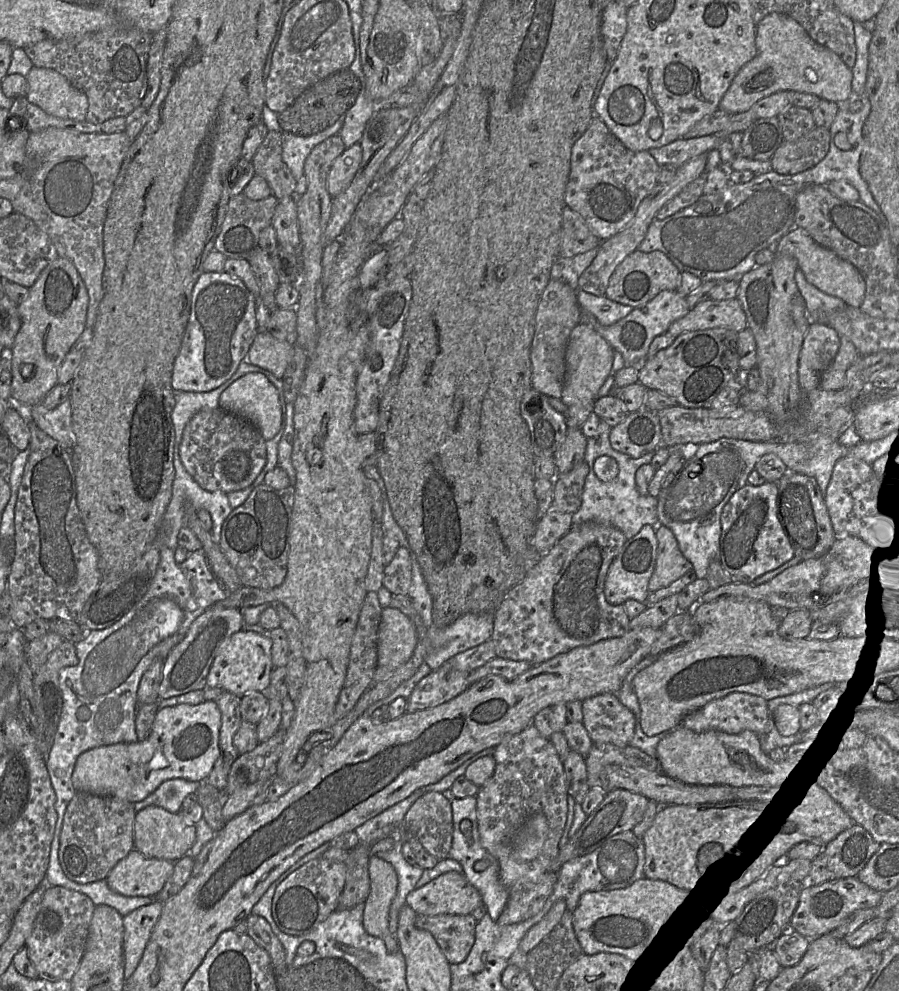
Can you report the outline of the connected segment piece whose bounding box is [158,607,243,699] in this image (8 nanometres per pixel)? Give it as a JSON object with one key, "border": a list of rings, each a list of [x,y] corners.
{"border":[[[208,608],[189,626],[185,637],[175,645],[163,660],[159,699],[180,696],[206,687],[206,678],[211,665],[228,639],[243,627],[243,616],[237,608]]]}

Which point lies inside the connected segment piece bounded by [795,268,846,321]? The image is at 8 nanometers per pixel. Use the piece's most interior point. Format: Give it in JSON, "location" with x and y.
{"location":[816,300]}

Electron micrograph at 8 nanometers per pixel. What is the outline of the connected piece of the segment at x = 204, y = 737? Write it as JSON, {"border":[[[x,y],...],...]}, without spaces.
{"border":[[[215,701],[180,704],[156,712],[150,735],[143,741],[100,746],[80,754],[71,780],[76,792],[142,801],[166,780],[207,780],[219,756],[221,713]]]}

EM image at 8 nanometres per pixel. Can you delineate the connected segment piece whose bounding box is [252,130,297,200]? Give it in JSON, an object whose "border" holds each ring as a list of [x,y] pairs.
{"border":[[[269,130],[253,157],[255,175],[264,178],[278,200],[295,197],[297,180],[282,159],[283,132]]]}

